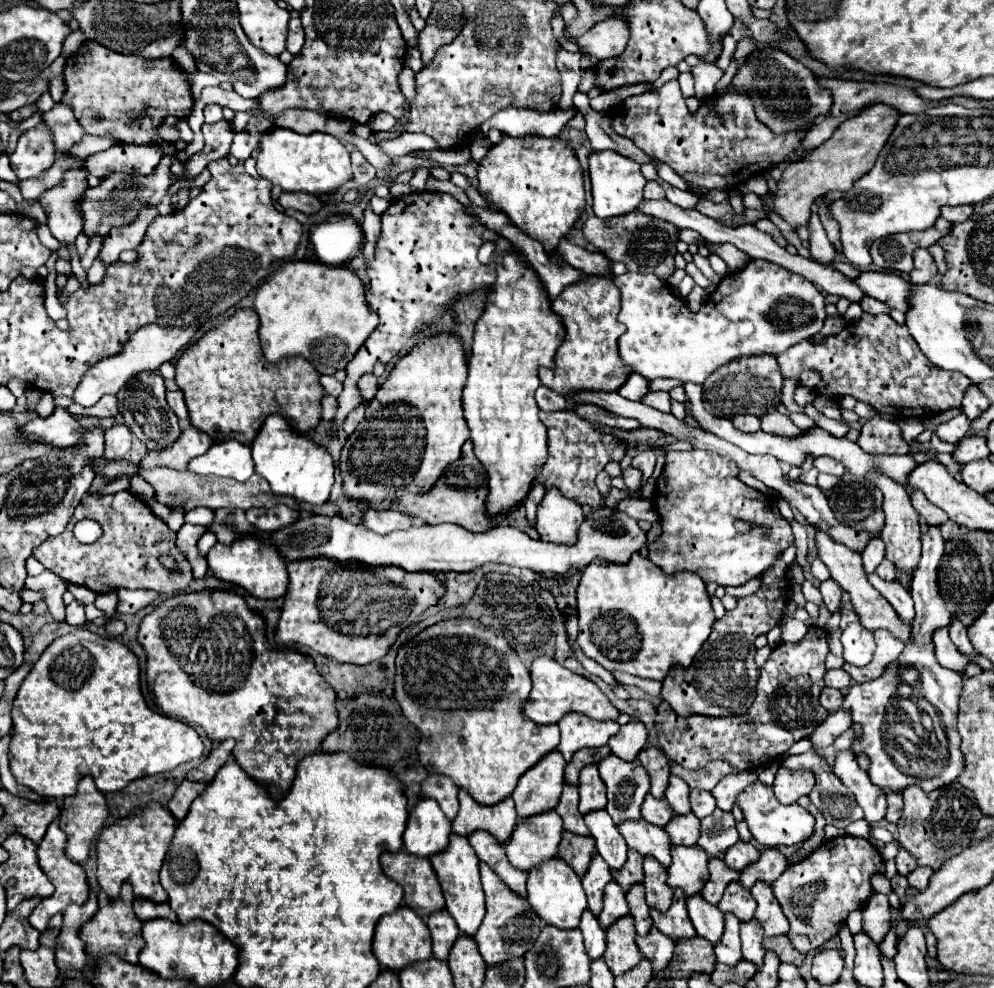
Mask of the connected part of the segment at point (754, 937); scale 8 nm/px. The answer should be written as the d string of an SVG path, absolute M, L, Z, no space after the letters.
M756 920L742 922L740 934L742 934L742 954L744 954L744 960L754 962L760 968L762 966L762 958L766 954L764 948L762 948L764 932L760 930L760 924Z

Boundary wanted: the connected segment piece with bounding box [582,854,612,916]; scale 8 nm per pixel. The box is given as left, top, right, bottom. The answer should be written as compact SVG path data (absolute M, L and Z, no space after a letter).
M596 854L592 858L592 864L588 868L588 872L582 878L582 886L586 890L588 896L588 910L592 910L596 916L602 910L602 894L604 894L604 886L612 880L612 872L610 866Z

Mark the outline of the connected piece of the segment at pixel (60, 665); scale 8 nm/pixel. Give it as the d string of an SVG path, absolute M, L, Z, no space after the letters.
M76 630L72 634L66 634L66 636L60 636L56 638L44 652L42 656L34 662L30 674L24 678L20 690L18 690L18 696L14 700L14 706L12 706L12 720L14 720L14 732L12 732L12 740L10 740L10 768L12 768L12 774L14 778L32 788L36 794L40 796L46 796L46 798L54 798L54 800L62 800L66 796L72 796L76 792L76 784L80 782L80 778L84 776L92 776L98 790L102 790L104 794L106 792L118 792L122 790L128 782L132 780L138 780L138 778L144 778L144 776L154 776L154 774L162 774L162 772L168 772L188 760L194 760L194 758L200 758L202 756L202 738L198 736L198 732L180 722L180 720L172 720L168 716L162 716L154 710L150 710L144 702L144 696L140 692L140 670L138 670L138 658L124 646L120 644L118 640L112 640L112 638L100 638L98 634L94 632L88 632L88 630Z

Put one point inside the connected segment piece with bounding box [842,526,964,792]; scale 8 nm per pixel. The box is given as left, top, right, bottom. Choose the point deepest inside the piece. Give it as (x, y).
(902, 753)

